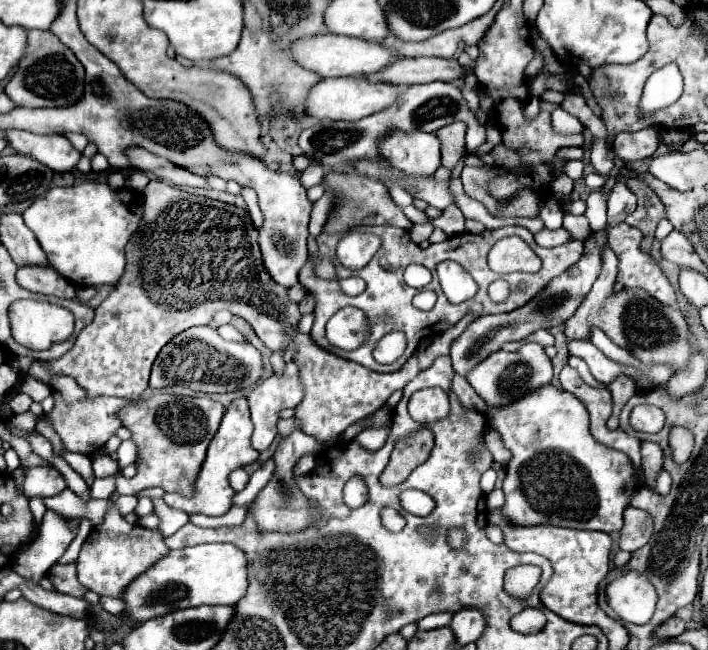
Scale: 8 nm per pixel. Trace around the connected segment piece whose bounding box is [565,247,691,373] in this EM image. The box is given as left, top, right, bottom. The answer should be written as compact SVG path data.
M607 247L603 251L603 271L599 279L593 283L589 295L583 299L581 307L575 311L575 315L567 321L565 335L567 339L589 339L591 327L599 327L615 345L623 347L625 351L633 353L643 365L669 365L675 373L683 371L691 357L691 345L689 345L689 325L683 317L683 313L677 307L663 305L655 301L649 293L641 289L623 289L619 293L613 293L613 283L617 275L617 257Z

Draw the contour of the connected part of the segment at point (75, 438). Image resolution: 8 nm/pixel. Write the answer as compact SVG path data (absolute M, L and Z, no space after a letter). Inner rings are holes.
M53 375L49 381L51 381L49 385L53 389L55 407L51 413L47 413L47 421L55 429L55 433L59 435L59 439L63 441L67 451L91 455L99 445L105 445L107 439L111 435L115 435L115 431L123 425L119 419L119 411L131 403L129 399L99 397L95 401L87 401L87 393L83 393L83 389L79 389L75 379L71 379L67 375Z

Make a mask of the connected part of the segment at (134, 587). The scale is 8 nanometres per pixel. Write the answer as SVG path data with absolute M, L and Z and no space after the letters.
M207 543L171 551L163 557L163 561L159 561L159 565L153 565L147 573L143 573L139 581L131 583L127 597L123 597L127 603L127 613L135 621L147 621L189 605L237 605L249 587L247 563L247 555L227 543Z

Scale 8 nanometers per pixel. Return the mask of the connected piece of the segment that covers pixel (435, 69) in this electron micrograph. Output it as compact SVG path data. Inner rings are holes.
M415 57L401 59L395 65L375 73L375 81L387 81L395 85L413 85L413 83L431 83L431 81L455 81L465 77L467 67L459 65L457 59L439 59L439 57Z

